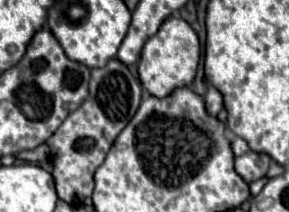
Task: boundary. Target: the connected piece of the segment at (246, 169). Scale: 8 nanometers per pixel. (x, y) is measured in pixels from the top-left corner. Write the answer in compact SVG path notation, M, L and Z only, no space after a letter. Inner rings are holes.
M247 152L239 158L235 158L235 170L247 180L247 182L253 182L261 176L267 174L269 170L269 164L271 164L271 156L265 154L265 152Z

